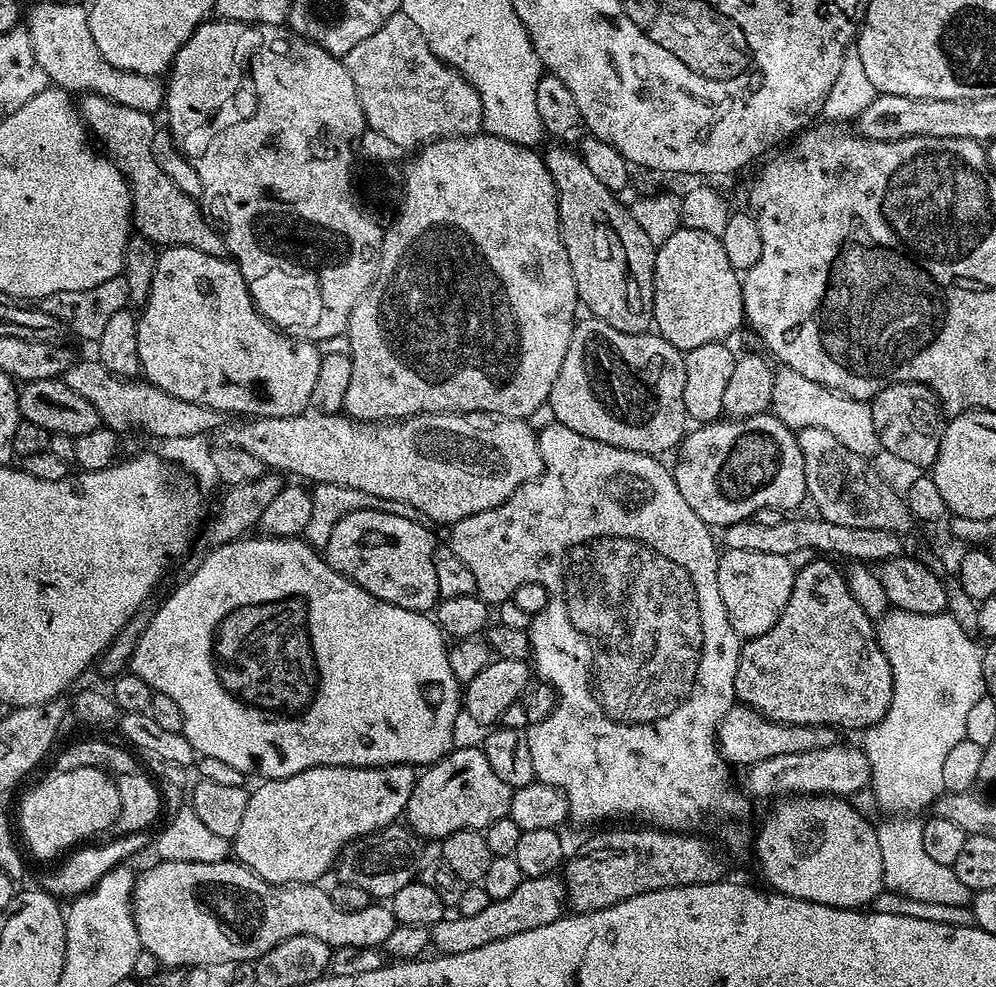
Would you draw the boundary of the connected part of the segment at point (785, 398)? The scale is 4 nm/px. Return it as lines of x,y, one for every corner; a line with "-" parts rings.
777,367
772,373
774,388
772,390
771,415
777,416
787,428
817,428
826,430
826,434
834,434
846,450
865,458
872,458
875,452
881,451
878,430
874,430
874,414
872,405
867,400
855,400
843,396
841,392
830,390
818,382
810,382
798,370

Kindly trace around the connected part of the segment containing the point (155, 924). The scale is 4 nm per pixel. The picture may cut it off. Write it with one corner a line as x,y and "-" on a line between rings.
169,858
161,864
156,864
153,868
148,868
143,873
139,873
136,881
136,887
132,889
132,917
136,923
138,930
138,938
143,951
154,954
154,958
158,958
158,962
168,970
187,970
197,966
206,964
221,964
222,962
242,962
243,960
255,962
262,954
266,954
266,950
274,950
274,946
278,946
278,942
286,942
286,938
294,938
295,936
309,936
310,938
322,938
322,942
326,942
333,950
338,948
374,948
379,949
385,942
386,938
390,938
390,930
396,928
396,919
392,917
389,907
382,905
380,902
373,902
370,906
366,906
366,910
342,910
335,902
332,901
331,895
327,891
323,892
320,886
315,883
298,884
289,882
286,884
271,884
270,881
264,880
257,872
247,868
245,864
241,864
232,858
225,858
216,862
202,862
200,860
182,860
179,858

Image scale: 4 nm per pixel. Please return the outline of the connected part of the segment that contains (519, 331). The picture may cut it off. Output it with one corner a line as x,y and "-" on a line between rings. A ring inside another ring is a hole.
477,134
474,136
449,136
447,140
433,140
431,144
423,145
415,153
416,157
412,161
407,161
408,169
405,167
402,172
402,199
398,204
398,211
394,219
384,228
384,241
380,251
380,265
376,271
376,281
368,287
368,292
354,306
350,314
348,331
346,333
346,351
352,358
352,373
350,374
350,387
346,390
343,411
351,416
353,420
361,422
391,422
397,418
405,416
418,416
422,412
493,412
499,416
518,416
521,418
531,417
531,412
543,409
548,402
550,386
554,386
554,378
558,378
558,370
562,370
562,358
566,358
566,346
570,346
572,329
576,326
578,319
578,297
574,286
574,274
570,270
570,258
566,254
564,237
560,227
560,201
556,186
552,181
552,175
546,165
544,165
543,155
535,147
527,144
515,144
506,138
498,138
487,134

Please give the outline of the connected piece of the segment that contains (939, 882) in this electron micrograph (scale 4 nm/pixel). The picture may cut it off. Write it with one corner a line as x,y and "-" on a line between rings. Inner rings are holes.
892,820
886,824
875,825
878,846
882,850
882,870
885,889
900,892
915,900
942,902
948,906
971,905
974,895
971,888
958,878
951,864
934,862
922,846
923,823
916,820

